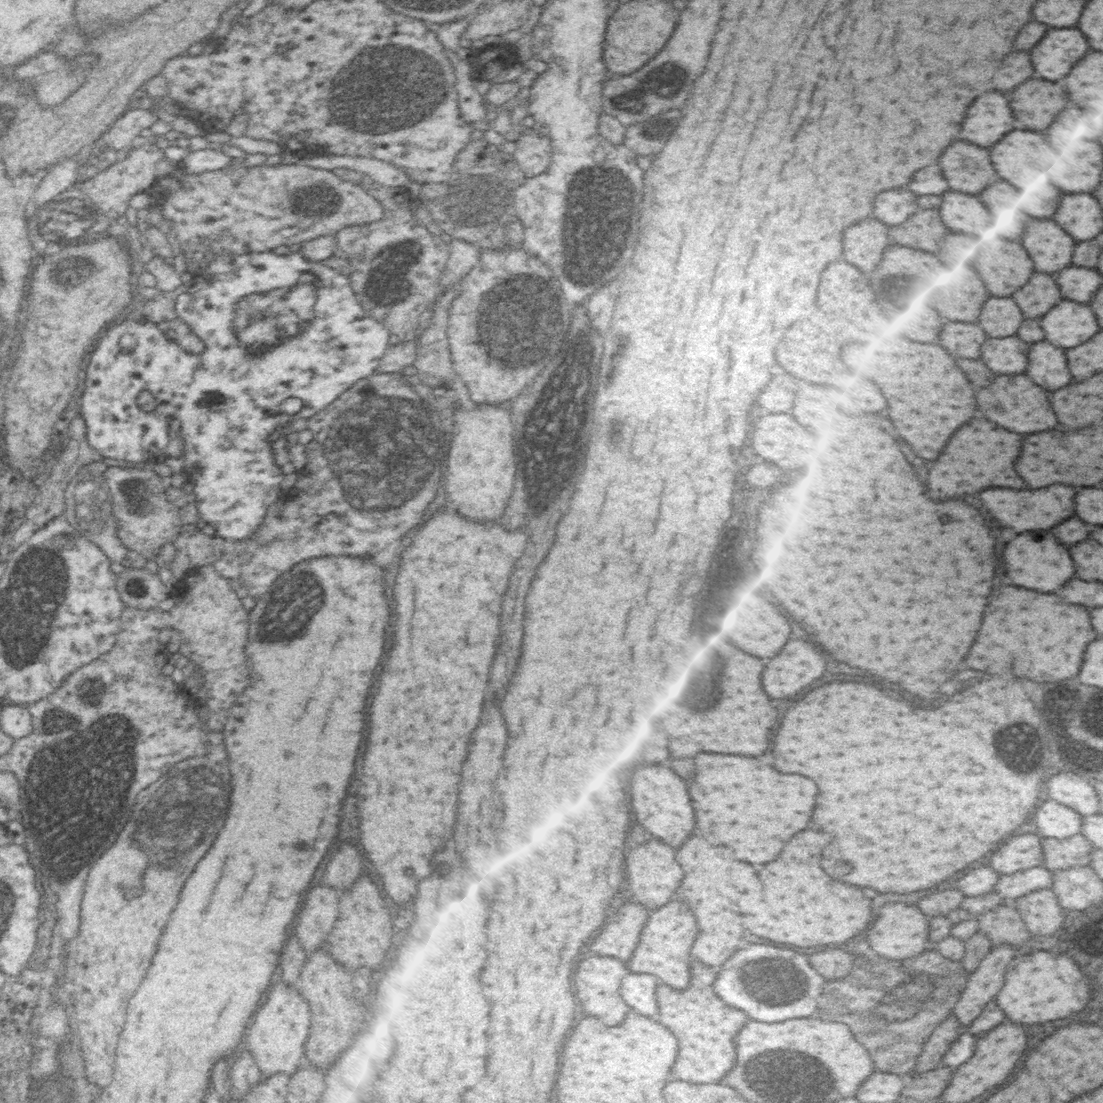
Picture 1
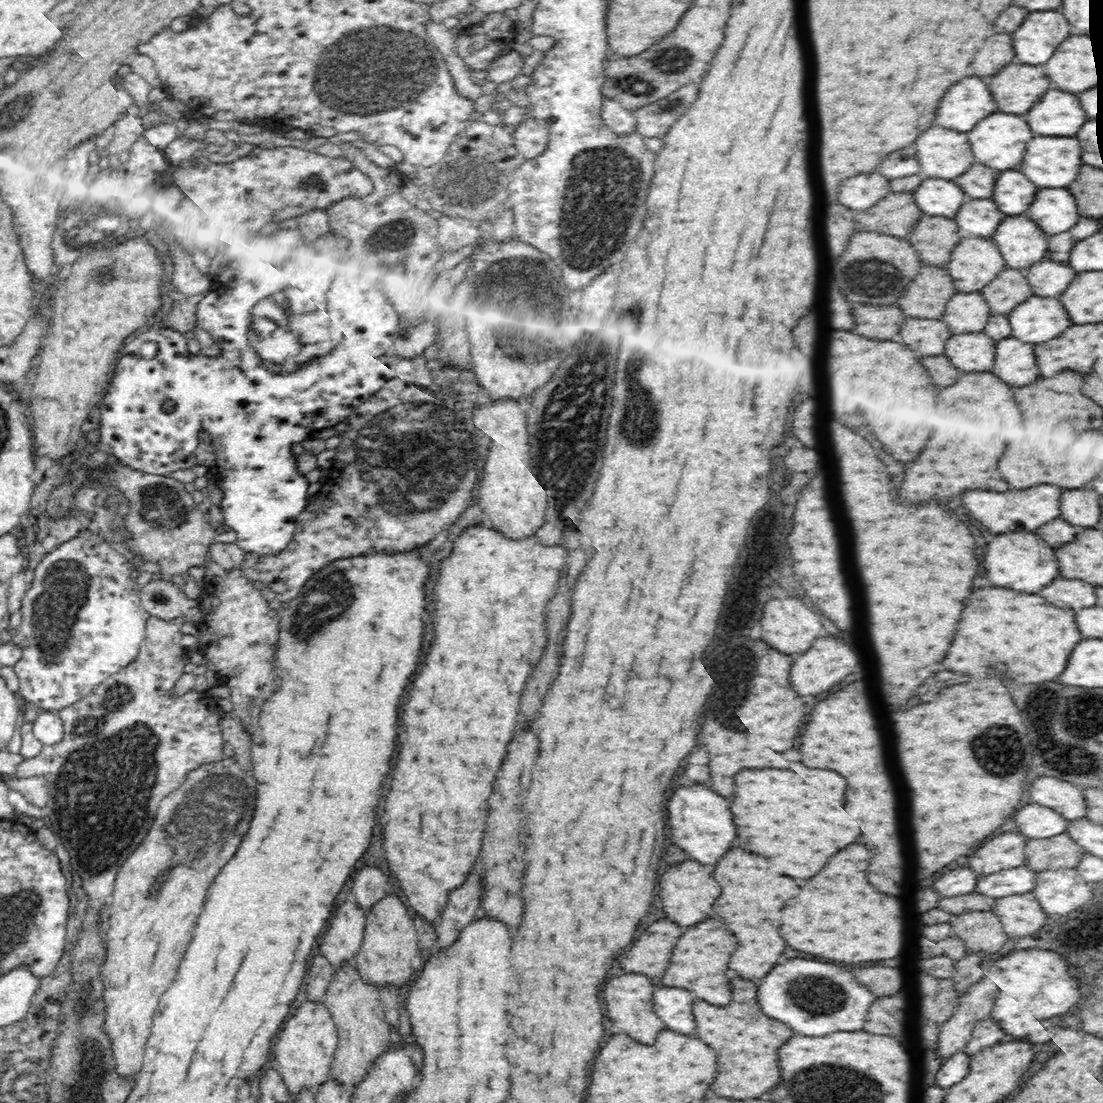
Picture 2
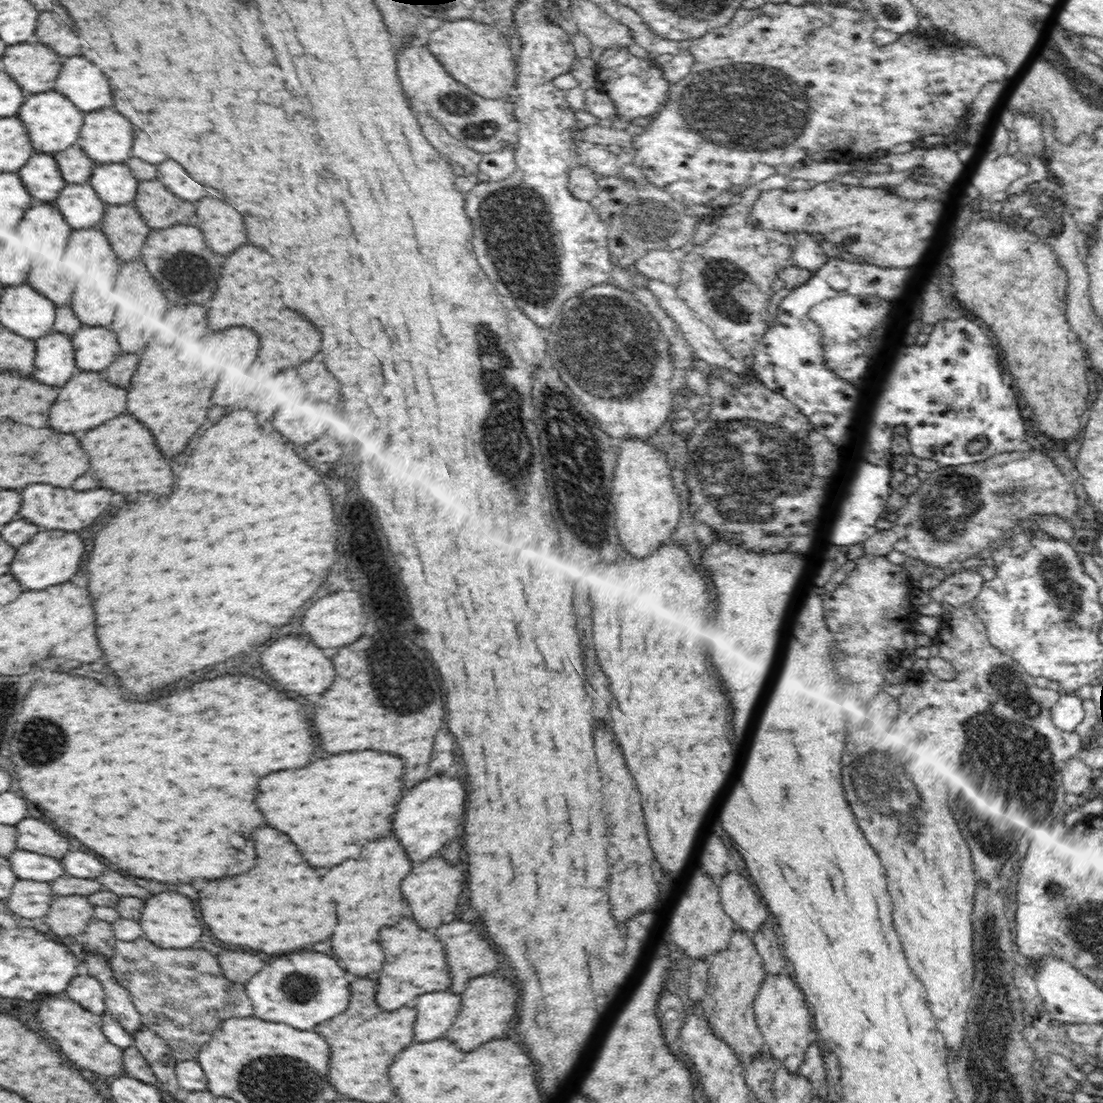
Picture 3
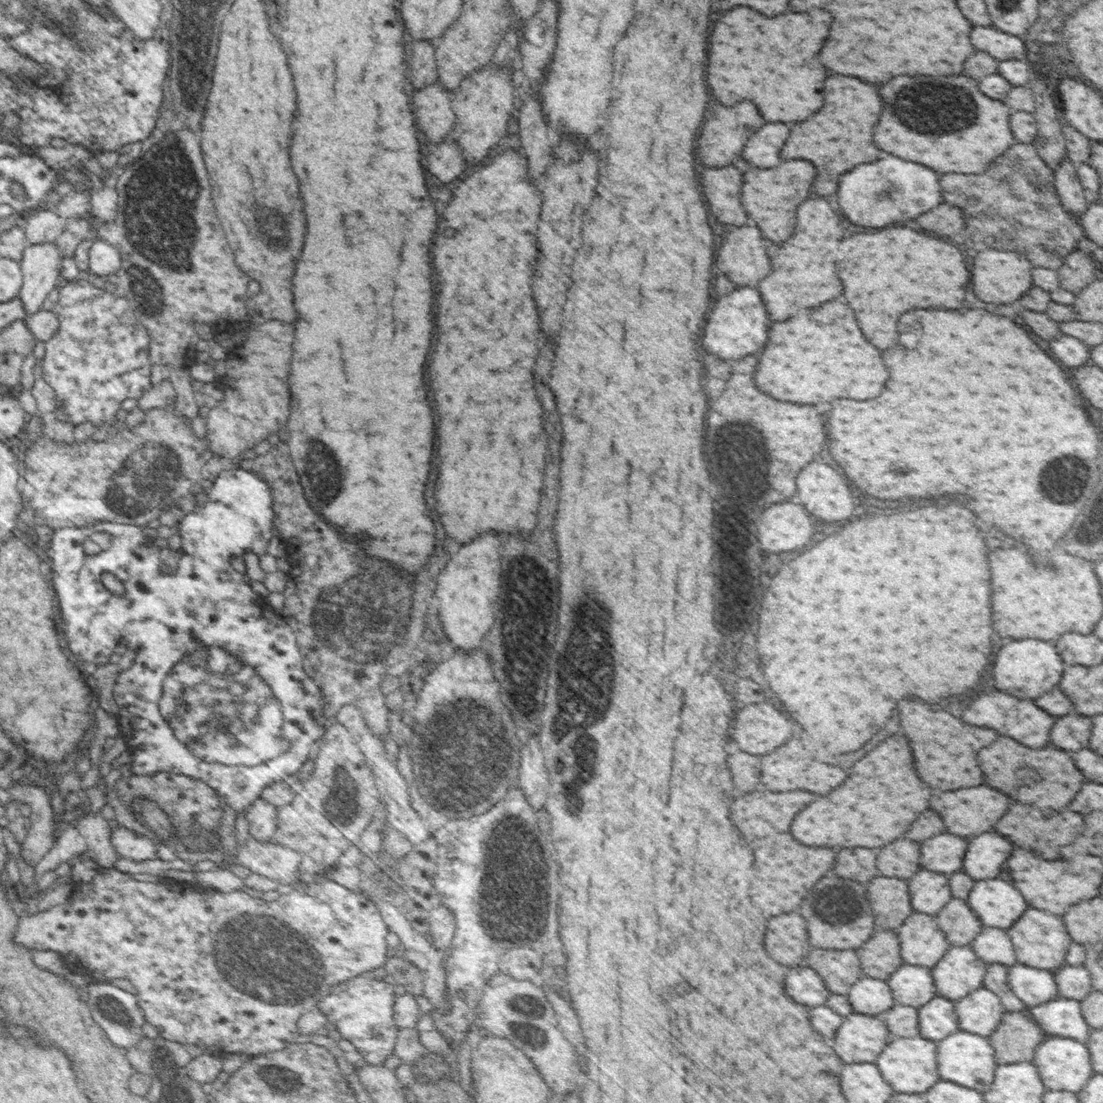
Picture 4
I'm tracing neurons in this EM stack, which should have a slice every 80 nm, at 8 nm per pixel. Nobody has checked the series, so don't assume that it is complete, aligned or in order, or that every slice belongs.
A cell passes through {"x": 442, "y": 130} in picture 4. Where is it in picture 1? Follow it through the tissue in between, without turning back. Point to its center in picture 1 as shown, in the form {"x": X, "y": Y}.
{"x": 320, "y": 911}

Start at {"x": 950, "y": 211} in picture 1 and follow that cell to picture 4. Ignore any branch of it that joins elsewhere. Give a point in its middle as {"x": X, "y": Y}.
{"x": 870, "y": 995}

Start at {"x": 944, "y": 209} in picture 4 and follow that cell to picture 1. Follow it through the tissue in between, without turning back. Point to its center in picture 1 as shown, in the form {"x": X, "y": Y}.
{"x": 835, "y": 965}

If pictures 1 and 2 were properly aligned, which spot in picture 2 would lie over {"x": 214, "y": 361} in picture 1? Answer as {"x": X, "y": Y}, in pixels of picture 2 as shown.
{"x": 241, "y": 368}

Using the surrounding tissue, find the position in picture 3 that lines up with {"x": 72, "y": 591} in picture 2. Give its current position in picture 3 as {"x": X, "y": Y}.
{"x": 1052, "y": 577}

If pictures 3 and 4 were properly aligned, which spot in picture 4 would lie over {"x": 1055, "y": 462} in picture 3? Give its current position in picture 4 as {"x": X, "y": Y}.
{"x": 33, "y": 506}

